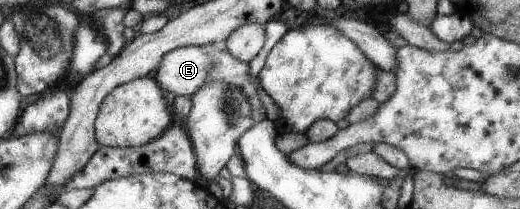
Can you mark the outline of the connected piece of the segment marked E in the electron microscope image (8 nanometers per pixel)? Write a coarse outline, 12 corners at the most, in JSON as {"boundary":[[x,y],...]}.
{"boundary":[[216,43],[165,54],[157,82],[191,97],[205,85],[242,85],[260,122],[266,111],[249,65]]}

